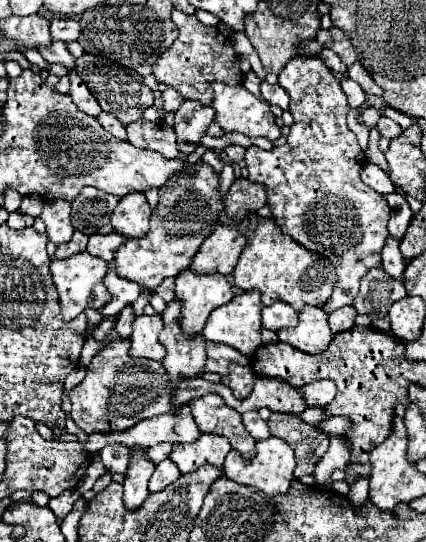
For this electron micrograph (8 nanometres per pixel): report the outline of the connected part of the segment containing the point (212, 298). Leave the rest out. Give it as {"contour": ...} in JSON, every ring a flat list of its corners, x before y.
{"contour":[[184,270,176,276,176,296,182,298,182,330,186,334,200,334,210,312,234,298,228,276,222,274,194,274]]}

